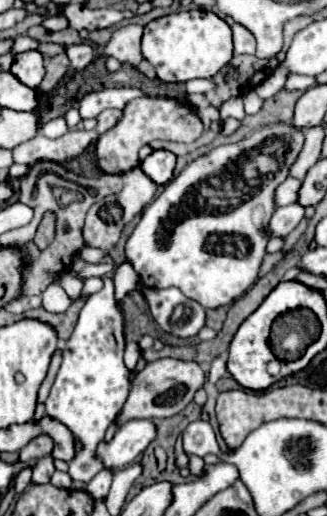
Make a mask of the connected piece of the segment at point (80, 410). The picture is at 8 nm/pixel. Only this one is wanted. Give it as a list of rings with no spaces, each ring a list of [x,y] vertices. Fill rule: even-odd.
[[[103,277],[103,281],[105,287],[87,299],[73,335],[63,343],[63,363],[45,401],[45,413],[67,425],[75,439],[83,443],[83,449],[69,463],[69,475],[73,481],[85,483],[103,469],[101,461],[95,457],[97,443],[103,441],[107,427],[129,395],[129,369],[123,363],[123,313],[115,301],[113,279]]]

